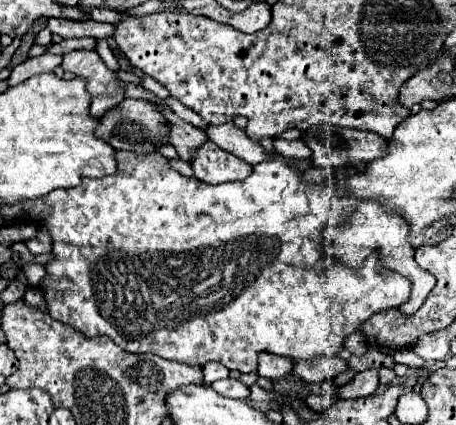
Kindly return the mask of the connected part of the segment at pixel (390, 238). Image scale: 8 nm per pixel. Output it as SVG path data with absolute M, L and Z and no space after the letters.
M360 201L356 205L356 211L350 213L350 217L342 225L326 227L324 243L326 243L328 249L332 249L332 255L342 265L346 265L350 269L362 267L366 257L376 251L382 269L390 269L390 271L406 277L412 283L412 293L410 293L410 299L406 303L402 303L402 307L398 307L404 315L412 315L414 311L418 311L422 307L424 299L428 297L428 293L436 285L434 275L430 275L426 269L422 269L414 261L414 249L408 241L408 223L400 215L396 215L392 211L386 211L386 207L382 207L380 203Z

